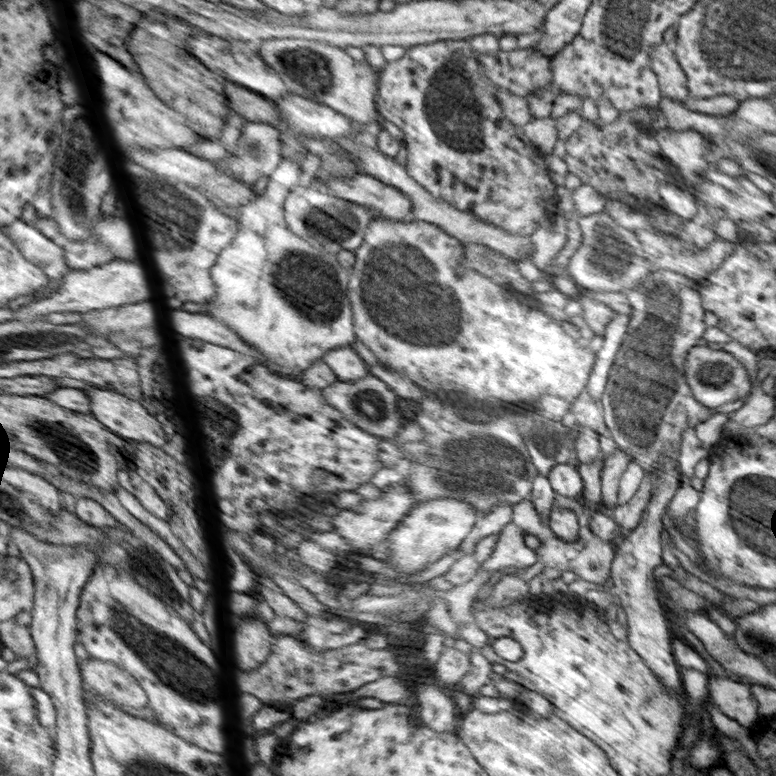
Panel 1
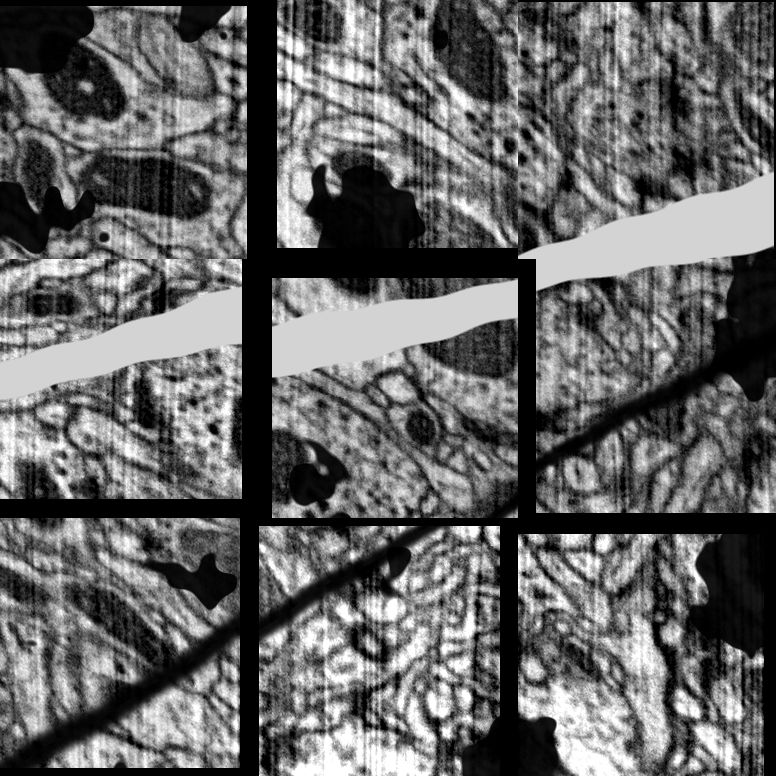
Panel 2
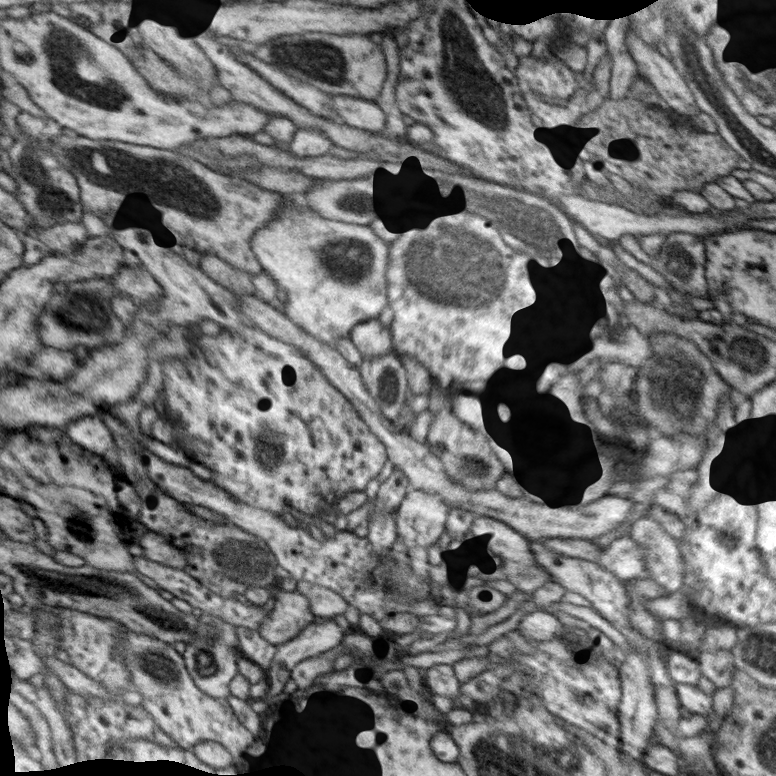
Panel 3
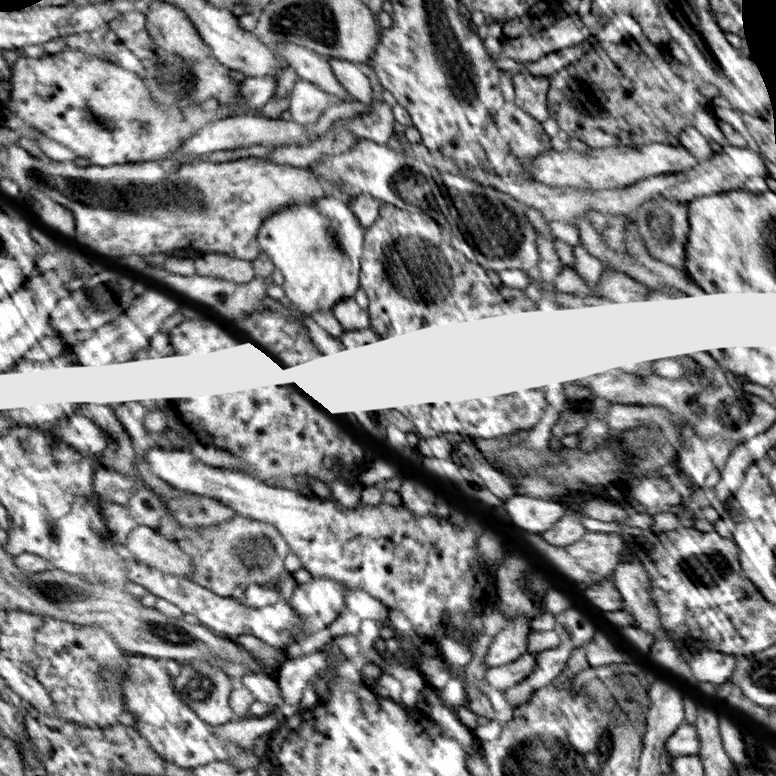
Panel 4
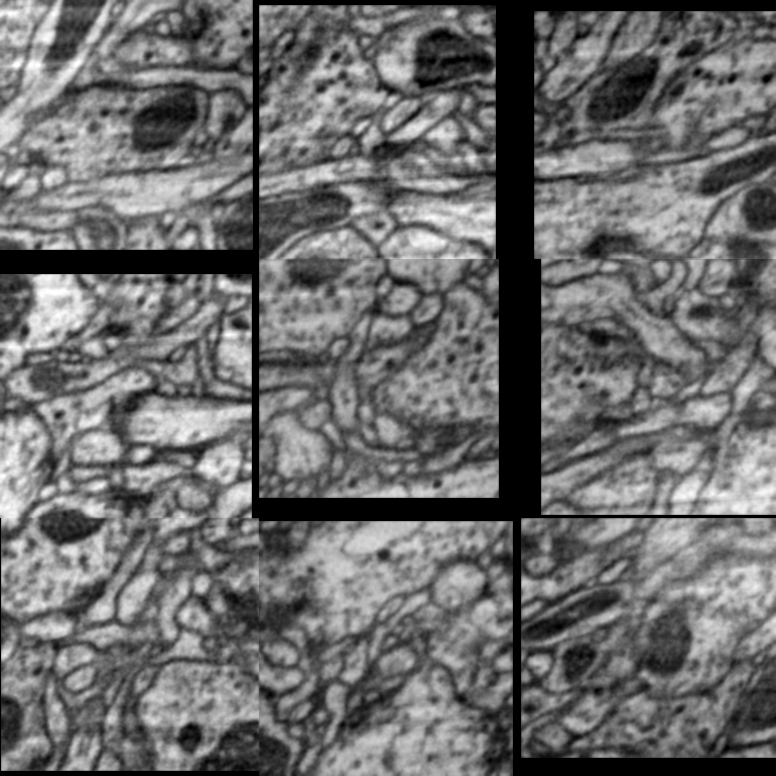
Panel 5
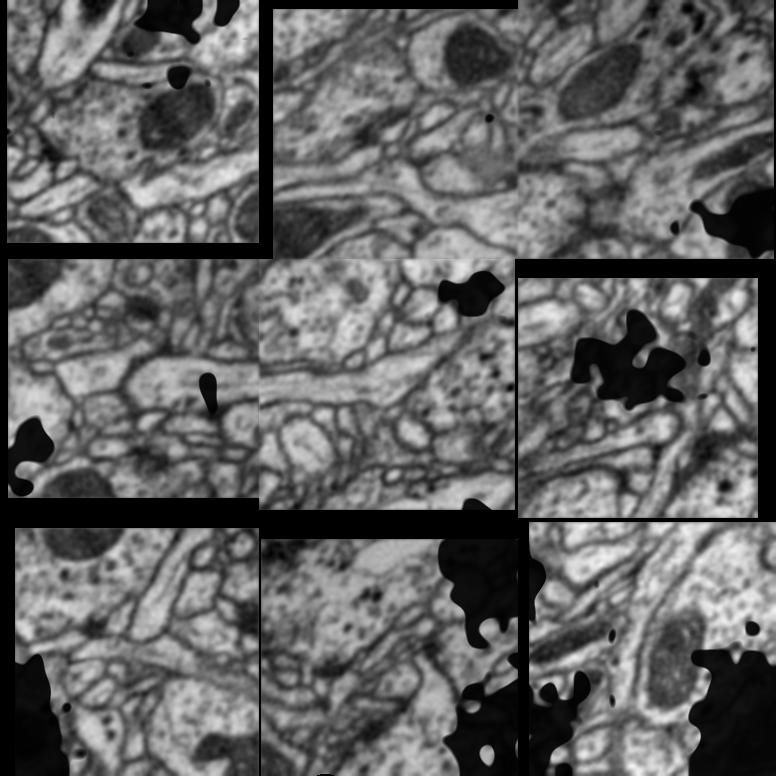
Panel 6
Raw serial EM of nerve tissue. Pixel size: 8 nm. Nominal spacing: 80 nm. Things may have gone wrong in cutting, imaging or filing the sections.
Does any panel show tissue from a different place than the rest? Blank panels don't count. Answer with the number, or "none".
none

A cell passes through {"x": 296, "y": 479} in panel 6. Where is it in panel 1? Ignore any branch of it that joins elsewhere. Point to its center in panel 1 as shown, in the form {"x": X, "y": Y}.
{"x": 438, "y": 526}

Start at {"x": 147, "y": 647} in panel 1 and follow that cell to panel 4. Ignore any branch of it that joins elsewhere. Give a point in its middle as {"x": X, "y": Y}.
{"x": 181, "y": 737}

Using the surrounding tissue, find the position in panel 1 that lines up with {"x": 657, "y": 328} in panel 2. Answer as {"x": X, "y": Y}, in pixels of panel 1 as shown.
{"x": 611, "y": 304}

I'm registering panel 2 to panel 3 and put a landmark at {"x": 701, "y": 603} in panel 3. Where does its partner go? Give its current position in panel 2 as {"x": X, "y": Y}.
{"x": 691, "y": 632}

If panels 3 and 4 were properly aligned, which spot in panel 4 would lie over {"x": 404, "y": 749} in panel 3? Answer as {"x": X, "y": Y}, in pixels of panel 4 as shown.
{"x": 435, "y": 771}

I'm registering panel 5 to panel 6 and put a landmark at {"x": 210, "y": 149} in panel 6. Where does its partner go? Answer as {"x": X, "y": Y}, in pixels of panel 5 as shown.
{"x": 197, "y": 156}

